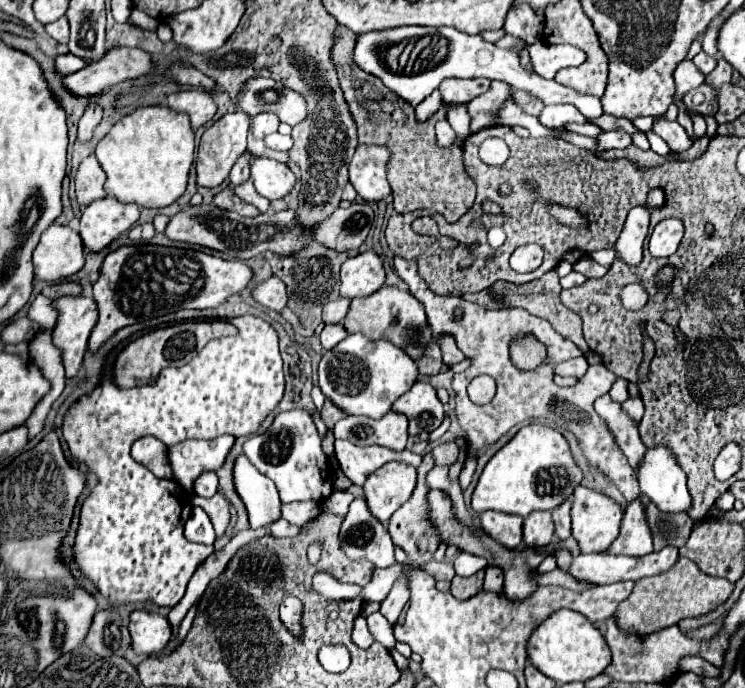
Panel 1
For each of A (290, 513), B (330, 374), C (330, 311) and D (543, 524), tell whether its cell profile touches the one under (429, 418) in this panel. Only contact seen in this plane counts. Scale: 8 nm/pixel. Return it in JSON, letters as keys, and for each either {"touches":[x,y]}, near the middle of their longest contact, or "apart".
{"A":"apart","B":{"touches":[403,393]},"C":"apart","D":"apart"}

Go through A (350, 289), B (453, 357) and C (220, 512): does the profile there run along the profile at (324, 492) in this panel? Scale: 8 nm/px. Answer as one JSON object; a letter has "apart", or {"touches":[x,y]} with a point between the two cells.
{"A":"apart","B":"apart","C":"apart"}

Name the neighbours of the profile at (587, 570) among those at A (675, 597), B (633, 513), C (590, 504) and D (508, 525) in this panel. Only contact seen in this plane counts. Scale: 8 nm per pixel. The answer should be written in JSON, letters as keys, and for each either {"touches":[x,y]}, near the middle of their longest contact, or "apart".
{"A":{"touches":[658,573]},"B":{"touches":[628,555]},"C":{"touches":[592,552]},"D":"apart"}

